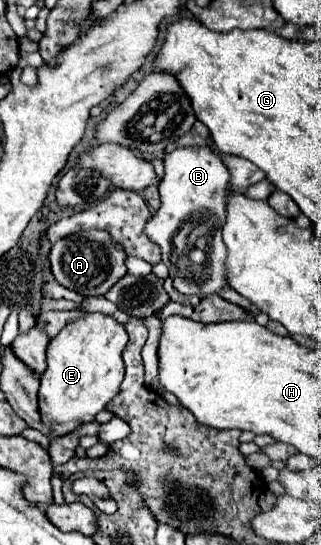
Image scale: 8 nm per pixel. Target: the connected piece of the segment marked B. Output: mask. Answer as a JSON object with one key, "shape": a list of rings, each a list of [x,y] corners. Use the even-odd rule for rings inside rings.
{"shape":[[[208,146],[176,148],[164,156],[166,174],[160,182],[160,210],[146,226],[146,234],[162,250],[162,262],[170,270],[174,288],[182,294],[210,296],[224,286],[222,226],[226,222],[226,196],[230,194],[230,172]]]}

